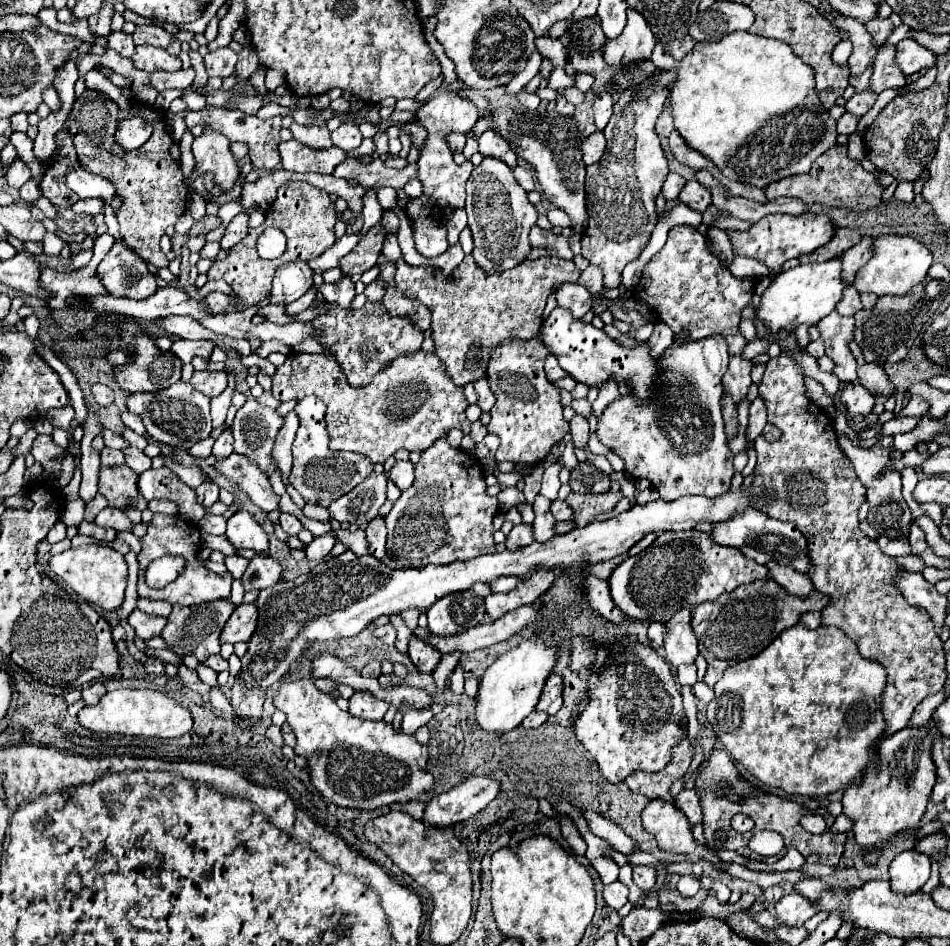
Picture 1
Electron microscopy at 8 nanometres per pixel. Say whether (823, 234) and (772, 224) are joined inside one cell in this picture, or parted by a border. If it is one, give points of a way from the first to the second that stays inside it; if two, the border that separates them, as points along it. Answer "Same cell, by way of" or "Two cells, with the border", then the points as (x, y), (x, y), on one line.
Same cell, by way of (821, 237)

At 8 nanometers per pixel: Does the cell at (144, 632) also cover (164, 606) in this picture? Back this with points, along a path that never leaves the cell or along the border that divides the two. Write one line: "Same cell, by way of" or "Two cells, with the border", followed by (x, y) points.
Two cells, with the border (137, 608), (140, 609), (140, 611), (143, 611), (144, 613), (162, 616), (166, 618)

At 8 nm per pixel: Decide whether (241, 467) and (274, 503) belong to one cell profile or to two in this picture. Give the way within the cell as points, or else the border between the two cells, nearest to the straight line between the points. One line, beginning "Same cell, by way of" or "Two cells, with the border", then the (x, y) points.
Same cell, by way of (252, 485)

